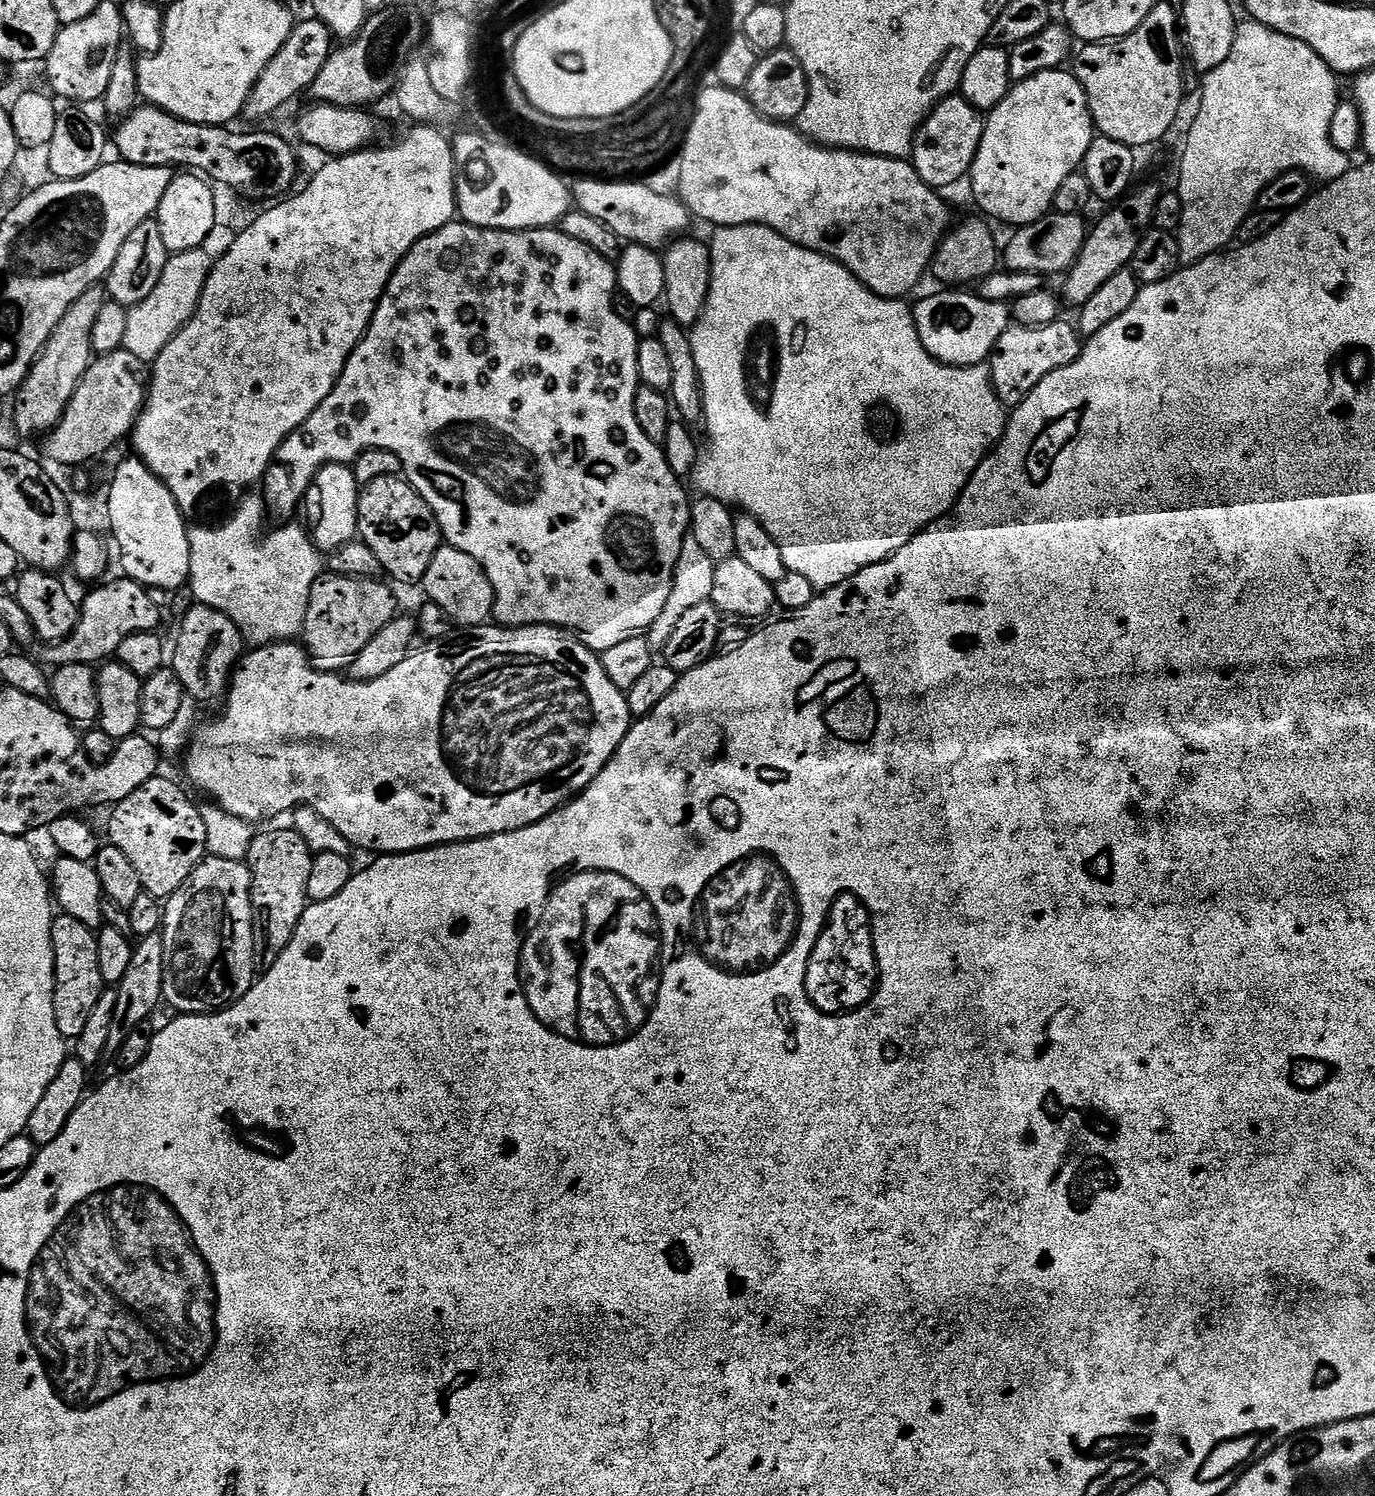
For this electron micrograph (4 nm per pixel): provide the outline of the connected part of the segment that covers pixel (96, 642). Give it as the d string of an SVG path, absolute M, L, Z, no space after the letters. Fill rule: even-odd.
M119 578L96 588L80 608L80 621L65 640L53 643L44 652L43 663L61 668L67 664L99 665L115 657L118 646L126 638L143 632L156 632L160 624L160 608L152 601L153 593L136 580Z

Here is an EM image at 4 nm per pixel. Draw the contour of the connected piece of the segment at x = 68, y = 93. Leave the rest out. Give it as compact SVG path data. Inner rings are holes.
M101 2L90 18L63 25L46 61L51 91L61 101L77 100L80 104L103 101L106 86L110 86L110 70L114 70L116 56L125 40L124 14L119 3Z

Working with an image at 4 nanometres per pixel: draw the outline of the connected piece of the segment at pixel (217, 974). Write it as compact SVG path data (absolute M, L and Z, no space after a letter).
M209 855L164 904L162 935L166 974L163 1003L169 1009L177 1008L175 1011L180 1014L215 1014L239 1005L258 980L252 922L252 871L247 863Z

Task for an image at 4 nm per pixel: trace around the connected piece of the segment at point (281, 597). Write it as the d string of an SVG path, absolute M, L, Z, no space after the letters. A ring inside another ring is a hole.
M261 495L241 499L238 506L240 516L236 516L236 520L226 530L215 532L210 526L189 529L191 550L188 588L192 590L197 603L216 609L230 618L238 626L245 643L253 647L264 647L291 641L303 631L310 594L324 570L322 554L311 540L311 535L296 524L277 530L274 536L262 540L260 509L264 501Z

